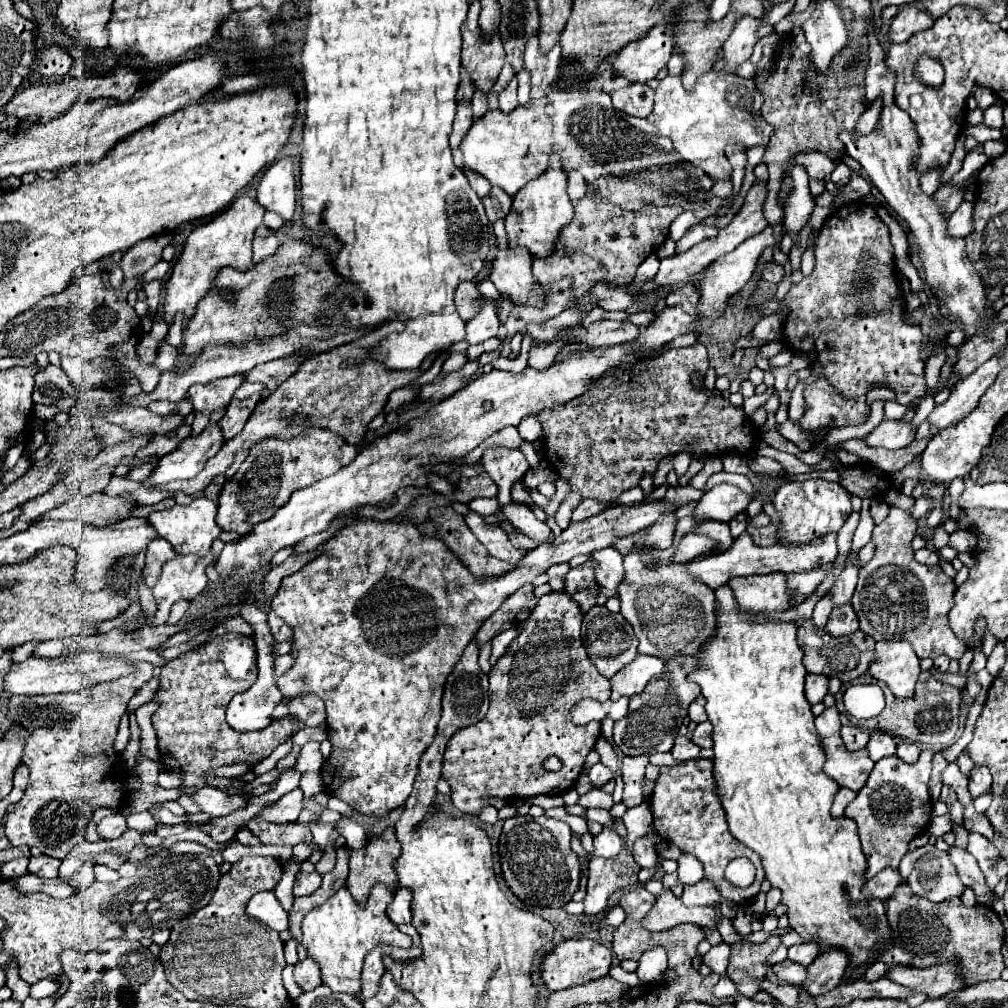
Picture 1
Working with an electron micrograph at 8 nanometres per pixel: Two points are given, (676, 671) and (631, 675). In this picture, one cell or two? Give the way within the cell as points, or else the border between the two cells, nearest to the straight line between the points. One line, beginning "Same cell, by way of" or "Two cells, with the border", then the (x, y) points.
Two cells, with the border (630, 698), (634, 694), (644, 691), (645, 687), (652, 680), (659, 680), (664, 676), (666, 662)

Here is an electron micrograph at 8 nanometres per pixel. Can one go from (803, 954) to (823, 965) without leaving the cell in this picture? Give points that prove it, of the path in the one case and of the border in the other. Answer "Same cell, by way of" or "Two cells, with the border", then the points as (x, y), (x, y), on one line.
Two cells, with the border (806, 968), (809, 965), (811, 965), (811, 963), (813, 963), (813, 961), (820, 955), (820, 952)

